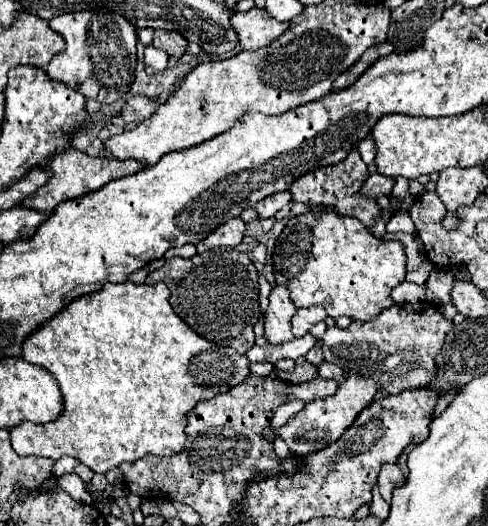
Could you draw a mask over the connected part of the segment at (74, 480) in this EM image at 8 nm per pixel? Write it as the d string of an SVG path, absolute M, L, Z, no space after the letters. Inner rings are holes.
M65 474L65 476L57 478L55 486L61 488L61 490L65 490L69 496L73 496L75 502L81 502L81 504L93 504L93 498L91 498L91 494L87 492L85 482L83 482L77 474Z

